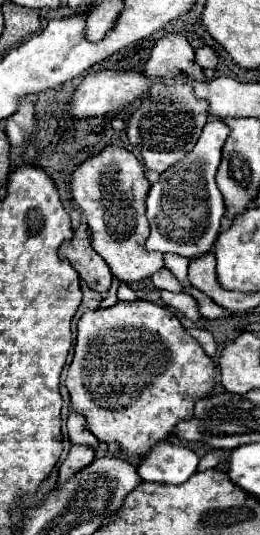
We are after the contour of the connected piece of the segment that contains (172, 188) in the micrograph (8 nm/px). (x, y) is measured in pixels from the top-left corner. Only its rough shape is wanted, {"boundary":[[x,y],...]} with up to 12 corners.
{"boundary":[[229,127],[197,147],[147,195],[147,251],[211,251],[225,213],[215,173]]}

